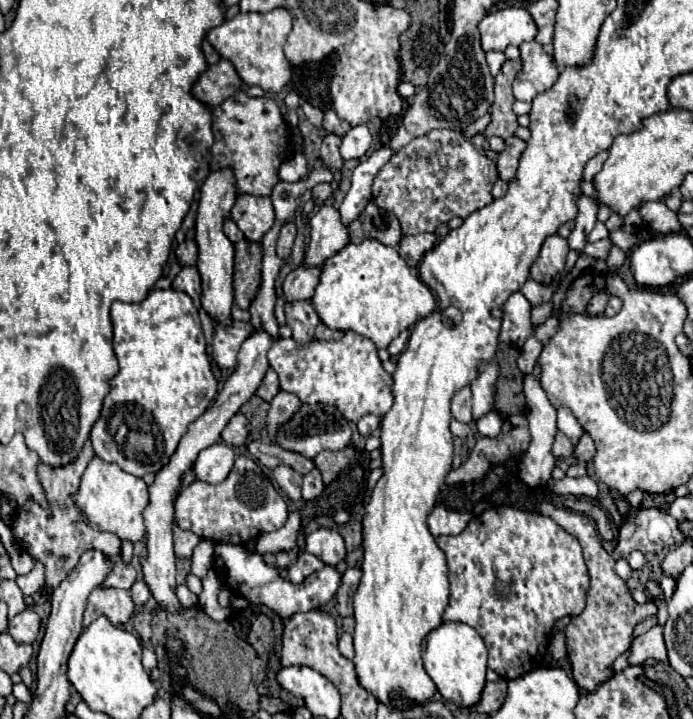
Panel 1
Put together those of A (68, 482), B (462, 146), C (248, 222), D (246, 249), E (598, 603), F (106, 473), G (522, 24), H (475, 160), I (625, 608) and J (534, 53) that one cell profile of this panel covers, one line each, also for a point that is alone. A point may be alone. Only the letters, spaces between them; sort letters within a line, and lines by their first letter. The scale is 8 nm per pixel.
A
B H
C
D
E I
F
G
J

